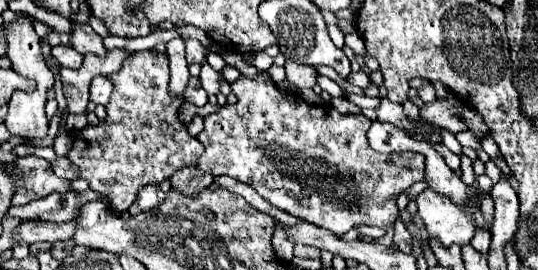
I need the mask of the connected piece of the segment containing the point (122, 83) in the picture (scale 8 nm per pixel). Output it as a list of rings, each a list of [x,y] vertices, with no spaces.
[[[151,50],[135,52],[131,58],[125,60],[119,72],[107,78],[113,82],[113,94],[109,98],[109,104],[105,106],[107,118],[99,126],[87,126],[79,134],[73,132],[73,148],[67,158],[79,168],[81,178],[91,184],[91,190],[109,198],[113,214],[121,214],[133,204],[135,194],[143,186],[159,184],[175,170],[197,164],[205,148],[201,148],[199,140],[187,132],[187,124],[179,120],[179,108],[185,98],[175,98],[173,94],[169,94],[169,62],[165,54],[155,54]]]

